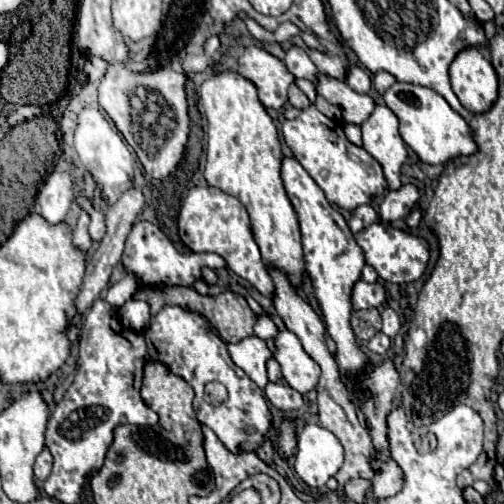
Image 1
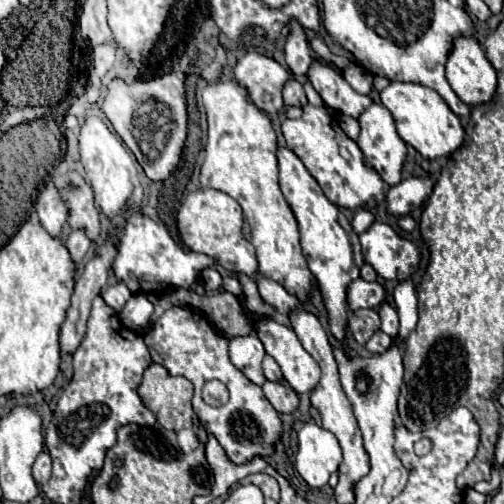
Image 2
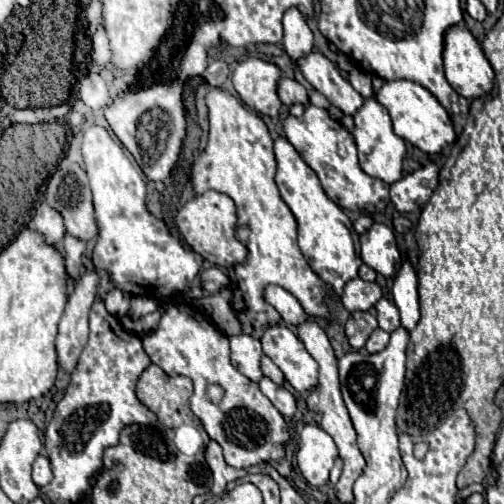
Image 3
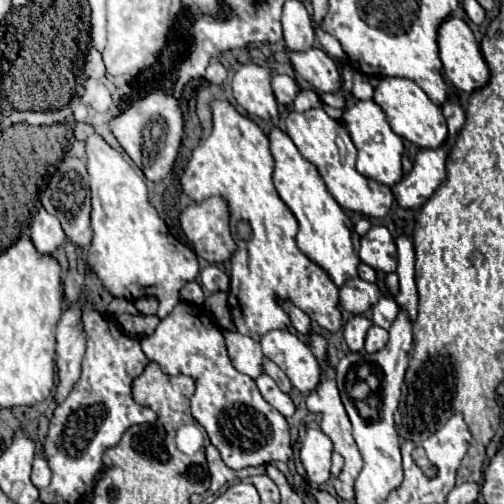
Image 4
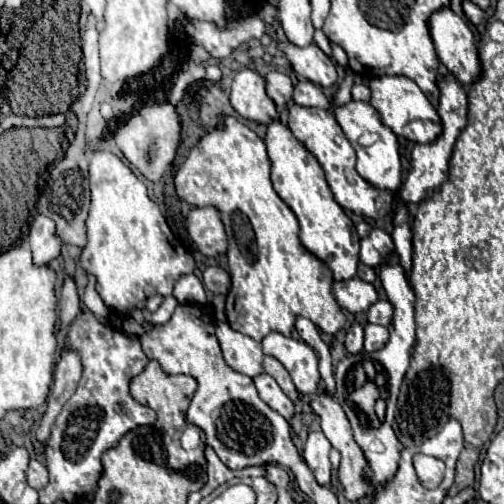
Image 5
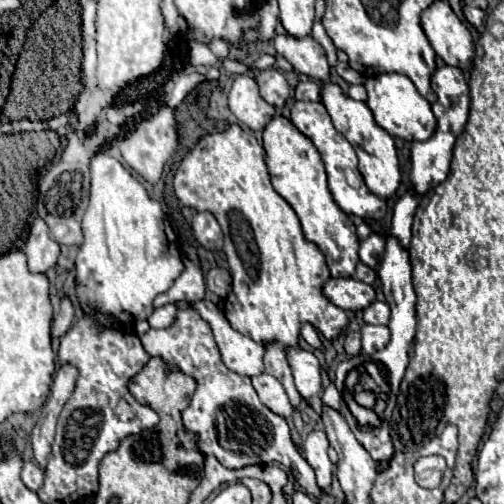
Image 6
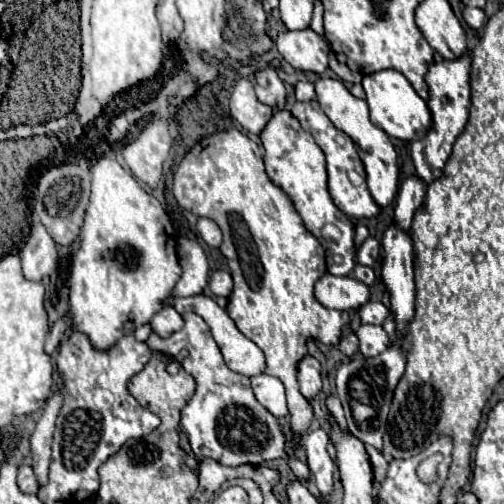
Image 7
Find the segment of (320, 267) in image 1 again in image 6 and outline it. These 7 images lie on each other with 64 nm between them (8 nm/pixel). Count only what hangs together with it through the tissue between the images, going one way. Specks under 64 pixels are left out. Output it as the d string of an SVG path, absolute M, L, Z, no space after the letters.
M274 116L264 128L266 166L274 190L294 208L302 222L302 230L326 256L326 264L334 278L354 276L358 264L358 236L354 222L336 206L326 182L324 162L308 136L304 136L288 118Z

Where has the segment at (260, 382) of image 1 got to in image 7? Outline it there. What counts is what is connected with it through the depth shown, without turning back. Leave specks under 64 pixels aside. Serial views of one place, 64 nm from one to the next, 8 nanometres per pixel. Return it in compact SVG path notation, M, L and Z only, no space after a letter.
M196 294L196 296L190 296L190 298L176 298L174 308L182 310L182 312L196 312L198 316L204 318L204 322L210 326L212 336L214 336L214 340L216 340L222 356L224 356L224 362L226 362L226 366L230 370L234 370L234 372L238 372L242 376L248 376L248 378L264 372L264 352L236 328L234 320L228 316L228 312L224 308L220 308L210 296Z

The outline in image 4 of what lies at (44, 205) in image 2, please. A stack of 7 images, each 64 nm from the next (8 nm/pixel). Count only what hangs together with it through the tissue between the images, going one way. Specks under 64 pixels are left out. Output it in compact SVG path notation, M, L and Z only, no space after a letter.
M40 210L32 220L30 240L38 254L54 254L64 244L66 236L60 222L52 214Z

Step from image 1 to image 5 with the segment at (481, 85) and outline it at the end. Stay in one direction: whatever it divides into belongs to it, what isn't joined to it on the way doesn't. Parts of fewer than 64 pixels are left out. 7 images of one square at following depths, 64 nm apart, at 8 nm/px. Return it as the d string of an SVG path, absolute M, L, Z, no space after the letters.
M446 6L430 14L428 28L438 58L448 72L452 72L464 86L478 80L480 60L474 34L468 24Z

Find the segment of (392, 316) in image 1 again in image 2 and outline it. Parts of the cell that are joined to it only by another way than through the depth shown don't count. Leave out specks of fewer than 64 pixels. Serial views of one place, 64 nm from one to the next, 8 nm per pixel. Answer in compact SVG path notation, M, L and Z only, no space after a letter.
M382 302L378 308L378 314L380 314L380 322L382 322L380 330L394 338L398 334L398 312L396 312L396 308L392 308L388 302Z

